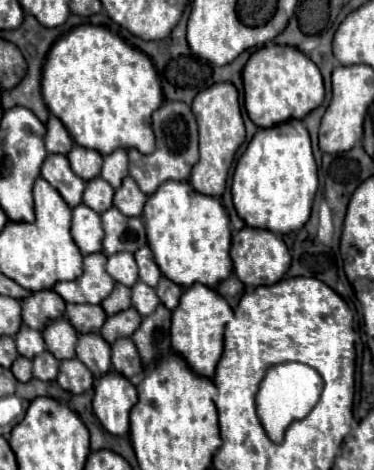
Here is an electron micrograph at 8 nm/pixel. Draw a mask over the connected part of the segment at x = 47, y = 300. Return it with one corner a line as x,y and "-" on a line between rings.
41,290
25,298
21,308
23,308
23,324
41,332
51,320
65,314
65,300
53,290

